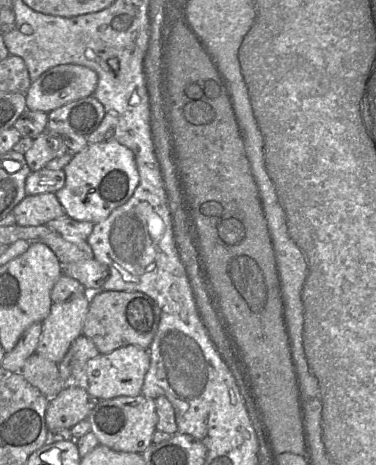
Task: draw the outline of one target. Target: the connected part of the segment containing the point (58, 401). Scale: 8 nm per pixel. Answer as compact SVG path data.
M76 384L68 385L57 396L49 400L46 410L48 431L70 430L80 421L87 419L99 401Z

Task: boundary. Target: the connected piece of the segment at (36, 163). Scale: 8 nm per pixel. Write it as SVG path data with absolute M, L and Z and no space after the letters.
M45 130L33 139L32 146L23 155L33 172L45 168L50 160L67 152L69 151L63 138L56 133Z

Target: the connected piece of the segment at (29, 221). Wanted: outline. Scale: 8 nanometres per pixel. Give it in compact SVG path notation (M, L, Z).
M55 193L26 195L12 213L20 226L46 225L51 220L65 216Z

